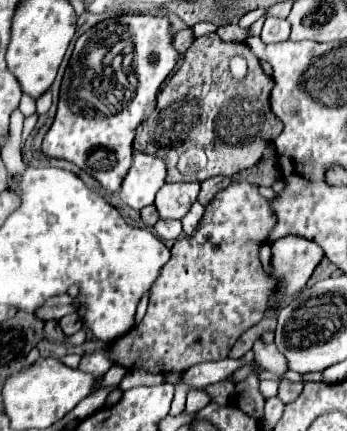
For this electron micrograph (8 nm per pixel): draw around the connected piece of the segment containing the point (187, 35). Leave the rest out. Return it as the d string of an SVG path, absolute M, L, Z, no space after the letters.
M186 28L186 30L182 30L182 32L176 32L176 34L174 34L172 44L174 44L174 48L178 50L178 54L180 54L180 56L184 56L184 52L186 52L186 50L188 50L188 46L192 44L192 40L194 40L192 30L190 30L190 28Z

